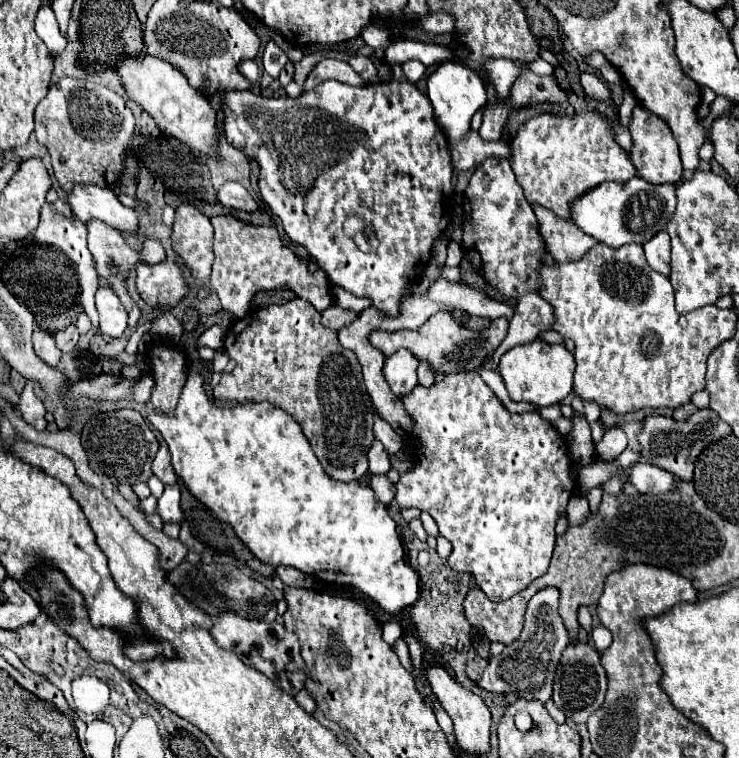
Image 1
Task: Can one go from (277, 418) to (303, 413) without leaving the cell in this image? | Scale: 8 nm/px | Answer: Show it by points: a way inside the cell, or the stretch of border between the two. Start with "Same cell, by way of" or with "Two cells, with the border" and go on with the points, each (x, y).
Two cells, with the border (238, 404), (267, 401), (290, 413), (296, 420), (296, 423), (301, 425), (304, 435), (308, 438), (324, 471), (327, 471), (330, 477), (344, 482)

